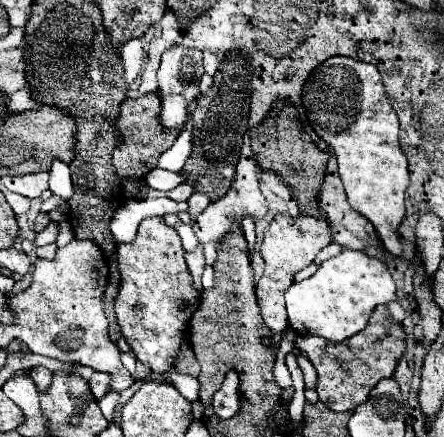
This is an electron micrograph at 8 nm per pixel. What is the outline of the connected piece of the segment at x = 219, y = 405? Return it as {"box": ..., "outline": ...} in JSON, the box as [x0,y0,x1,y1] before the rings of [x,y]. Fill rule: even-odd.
{"box":[212,369,240,419],"outline":[[[230,369],[224,379],[222,389],[218,393],[214,393],[214,397],[212,397],[212,407],[214,407],[216,415],[228,419],[238,413],[238,409],[240,409],[238,388],[239,376],[235,370]]]}

